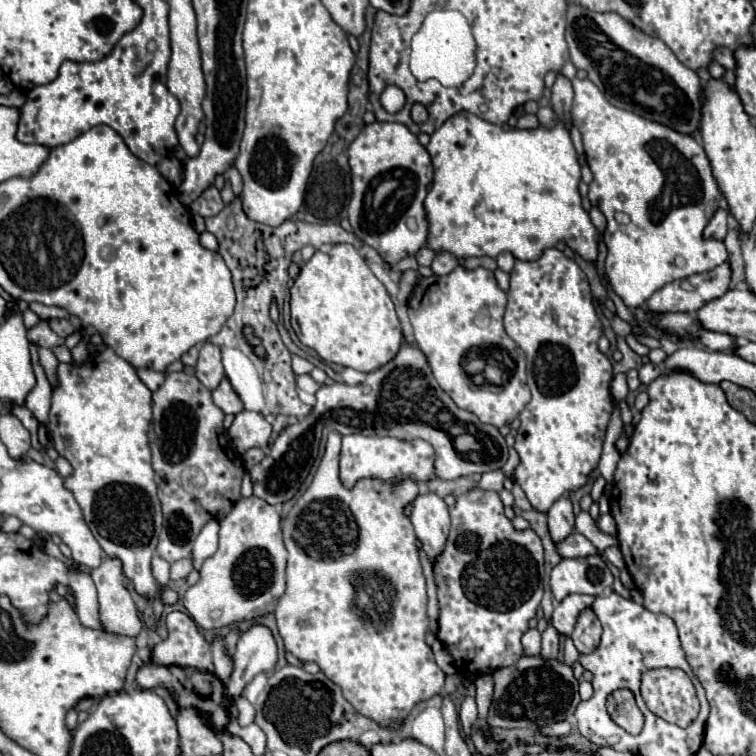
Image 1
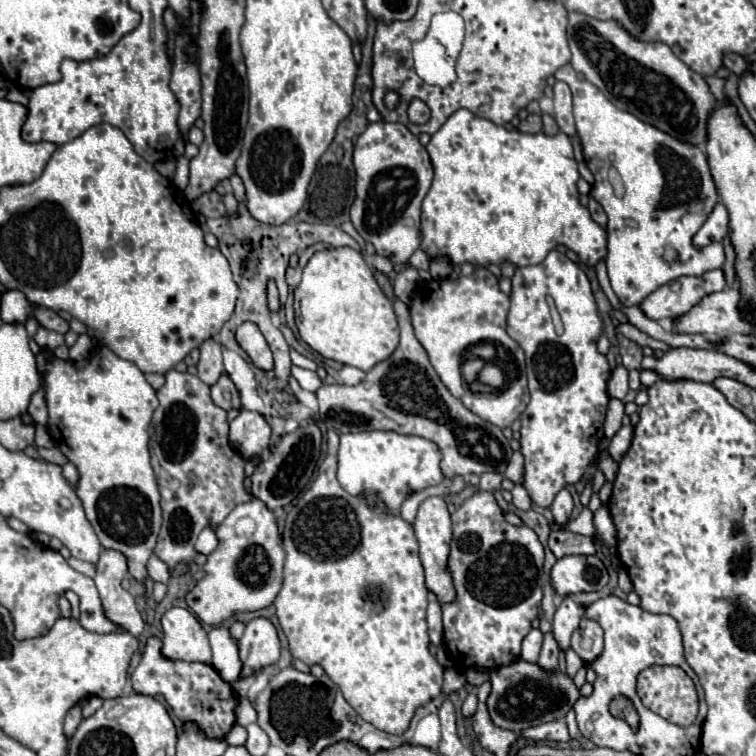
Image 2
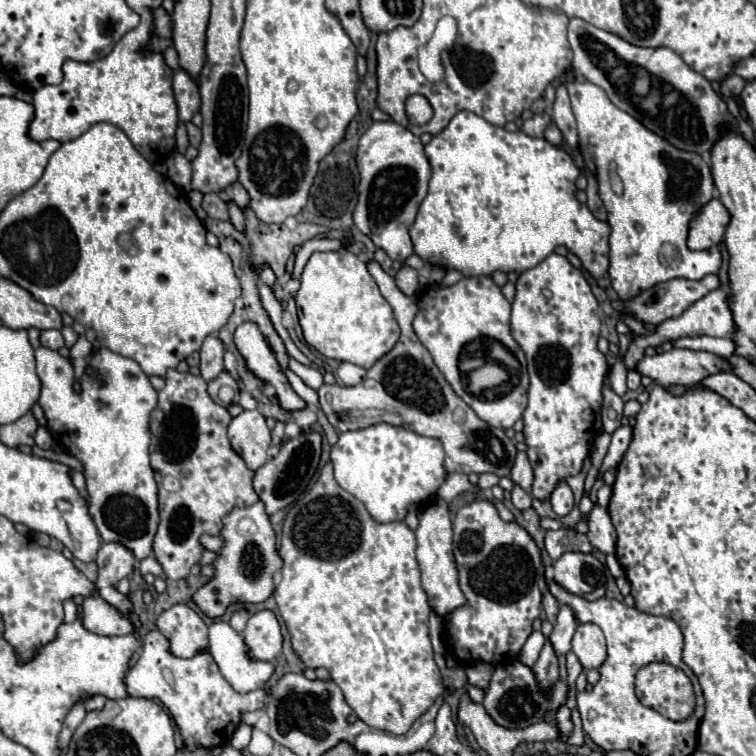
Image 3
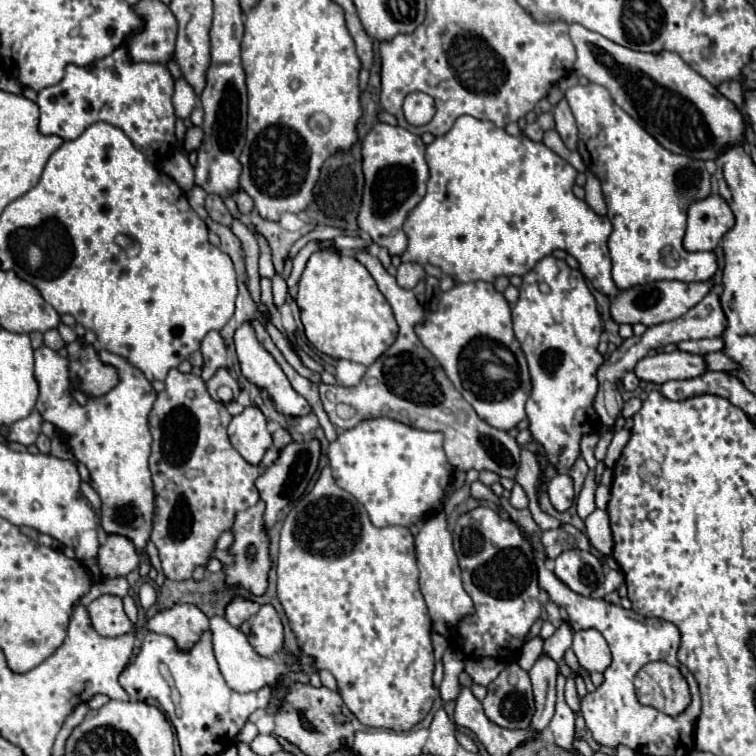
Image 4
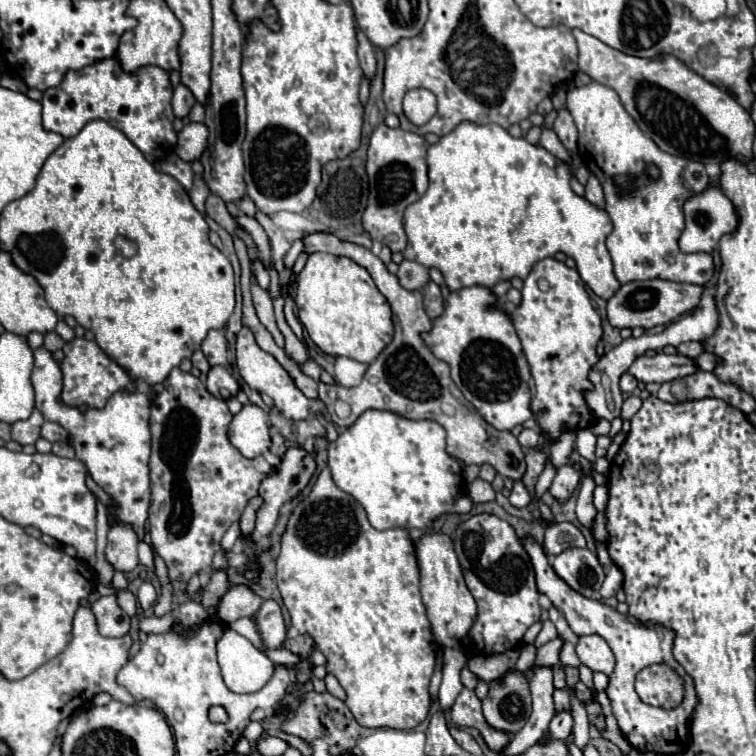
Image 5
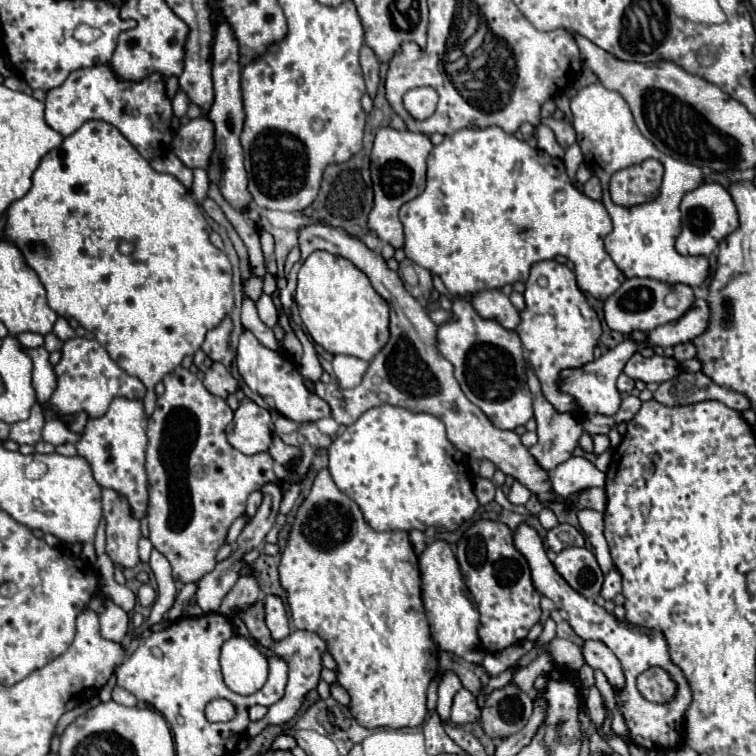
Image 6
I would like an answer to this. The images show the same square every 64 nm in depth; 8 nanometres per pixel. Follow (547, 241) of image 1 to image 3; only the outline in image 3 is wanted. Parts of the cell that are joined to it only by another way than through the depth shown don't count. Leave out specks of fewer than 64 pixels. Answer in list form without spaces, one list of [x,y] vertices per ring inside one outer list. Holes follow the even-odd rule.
[[[458,112],[448,128],[440,134],[436,134],[432,138],[432,142],[426,146],[426,156],[428,156],[428,162],[432,166],[432,178],[430,178],[430,184],[428,184],[428,196],[424,198],[424,202],[420,204],[418,208],[418,214],[416,214],[416,220],[410,228],[410,236],[412,236],[412,246],[414,246],[414,254],[420,256],[424,262],[430,262],[430,264],[440,264],[444,270],[458,270],[462,276],[490,276],[494,270],[500,270],[500,272],[524,272],[528,268],[534,268],[536,264],[540,264],[548,254],[554,252],[554,248],[558,246],[566,246],[570,252],[574,252],[584,270],[596,280],[596,284],[600,288],[610,288],[610,276],[608,276],[608,236],[610,236],[610,226],[608,222],[602,222],[598,218],[594,218],[594,214],[588,210],[586,204],[580,204],[574,196],[576,192],[576,178],[580,174],[580,170],[576,168],[572,156],[568,154],[566,146],[552,146],[548,144],[544,138],[530,138],[526,136],[522,130],[518,132],[508,132],[500,126],[494,126],[490,122],[486,122],[484,118],[472,114],[472,112]]]

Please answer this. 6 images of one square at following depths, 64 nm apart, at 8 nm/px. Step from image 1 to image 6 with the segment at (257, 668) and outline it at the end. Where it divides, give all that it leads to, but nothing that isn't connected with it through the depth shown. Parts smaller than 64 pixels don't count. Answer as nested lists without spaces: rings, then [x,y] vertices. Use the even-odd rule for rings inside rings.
[[[268,594],[264,598],[264,608],[266,608],[266,624],[272,632],[274,640],[282,640],[290,634],[290,620],[286,614],[286,606],[282,602],[282,598]]]

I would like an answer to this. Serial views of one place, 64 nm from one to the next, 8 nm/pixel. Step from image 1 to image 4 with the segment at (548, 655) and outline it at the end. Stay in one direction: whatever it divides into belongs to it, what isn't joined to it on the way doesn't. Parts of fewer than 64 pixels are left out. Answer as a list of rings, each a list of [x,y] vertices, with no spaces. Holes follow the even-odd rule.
[[[540,656],[536,664],[532,666],[530,680],[532,680],[532,692],[536,700],[536,712],[532,716],[530,728],[536,730],[538,734],[550,724],[554,716],[554,706],[556,706],[556,672],[558,666],[554,660],[548,656]]]

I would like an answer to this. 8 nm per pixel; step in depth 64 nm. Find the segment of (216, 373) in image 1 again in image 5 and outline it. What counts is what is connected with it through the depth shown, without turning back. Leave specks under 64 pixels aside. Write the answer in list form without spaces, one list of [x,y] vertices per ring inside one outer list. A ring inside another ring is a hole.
[[[224,328],[208,332],[206,340],[202,342],[202,352],[208,358],[210,366],[226,364],[226,334],[224,334]]]

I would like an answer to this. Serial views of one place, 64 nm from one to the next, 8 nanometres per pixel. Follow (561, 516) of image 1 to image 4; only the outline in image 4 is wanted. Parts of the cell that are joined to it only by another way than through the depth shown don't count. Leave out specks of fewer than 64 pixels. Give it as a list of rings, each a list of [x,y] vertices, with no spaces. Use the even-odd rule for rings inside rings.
[[[558,472],[552,480],[550,480],[550,486],[548,486],[548,496],[550,496],[550,502],[554,504],[556,510],[564,512],[572,506],[574,502],[574,488],[572,488],[572,478],[566,474],[566,472]]]

